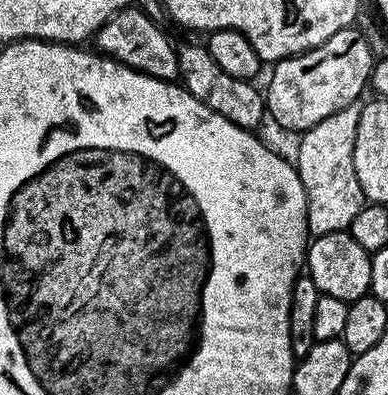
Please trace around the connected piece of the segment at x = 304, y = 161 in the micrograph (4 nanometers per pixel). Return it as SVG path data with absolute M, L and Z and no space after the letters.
M357 98L345 108L321 120L311 129L304 130L295 168L303 183L308 203L308 227L312 236L344 232L367 203L354 175L355 137L358 135L359 116L364 100Z

